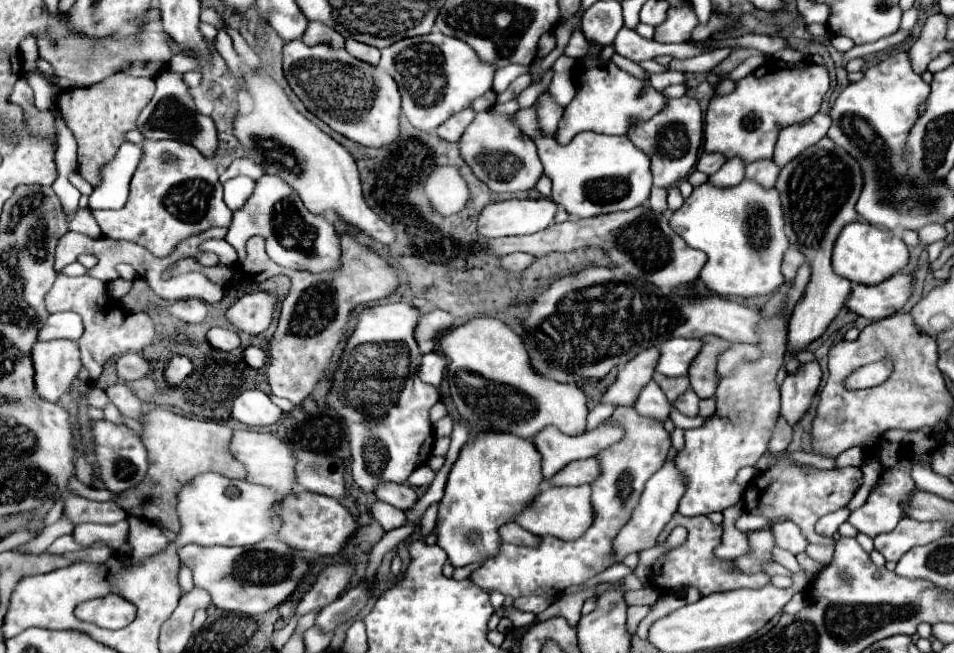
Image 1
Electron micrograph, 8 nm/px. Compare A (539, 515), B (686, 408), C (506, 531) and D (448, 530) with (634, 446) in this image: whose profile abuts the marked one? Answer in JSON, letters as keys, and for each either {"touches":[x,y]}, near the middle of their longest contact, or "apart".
{"A":{"touches":[584,529]},"B":"apart","C":{"touches":[521,544]},"D":{"touches":[494,555]}}

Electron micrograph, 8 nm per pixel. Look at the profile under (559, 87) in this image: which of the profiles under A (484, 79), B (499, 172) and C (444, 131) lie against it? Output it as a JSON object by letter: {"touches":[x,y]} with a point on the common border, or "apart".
{"A":"apart","B":"apart","C":"apart"}

